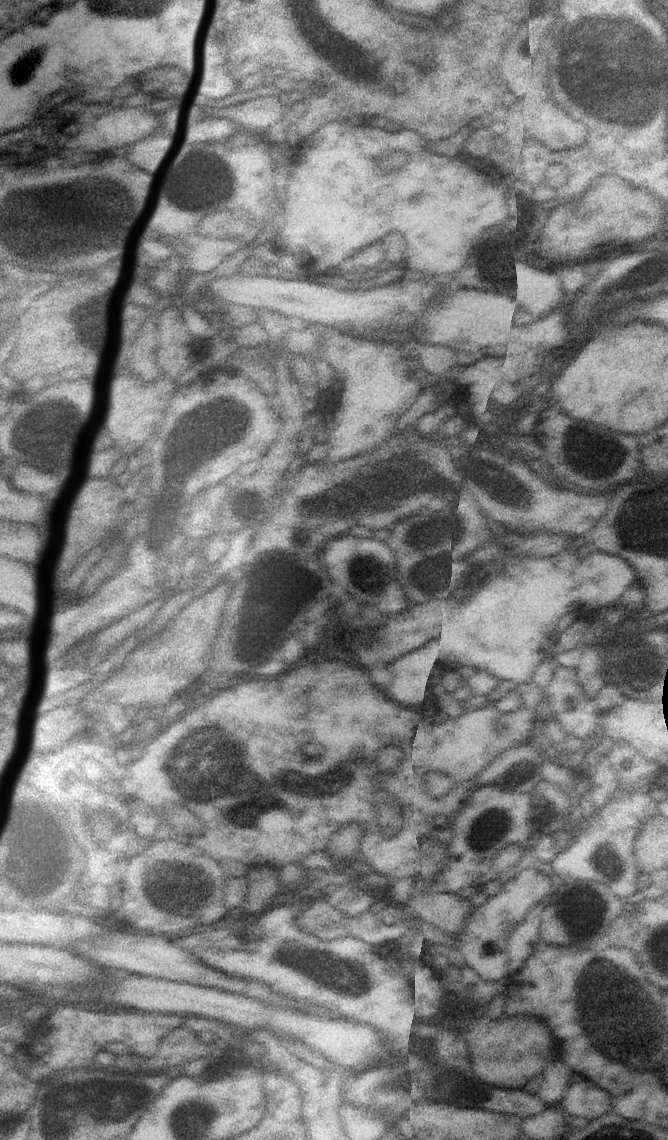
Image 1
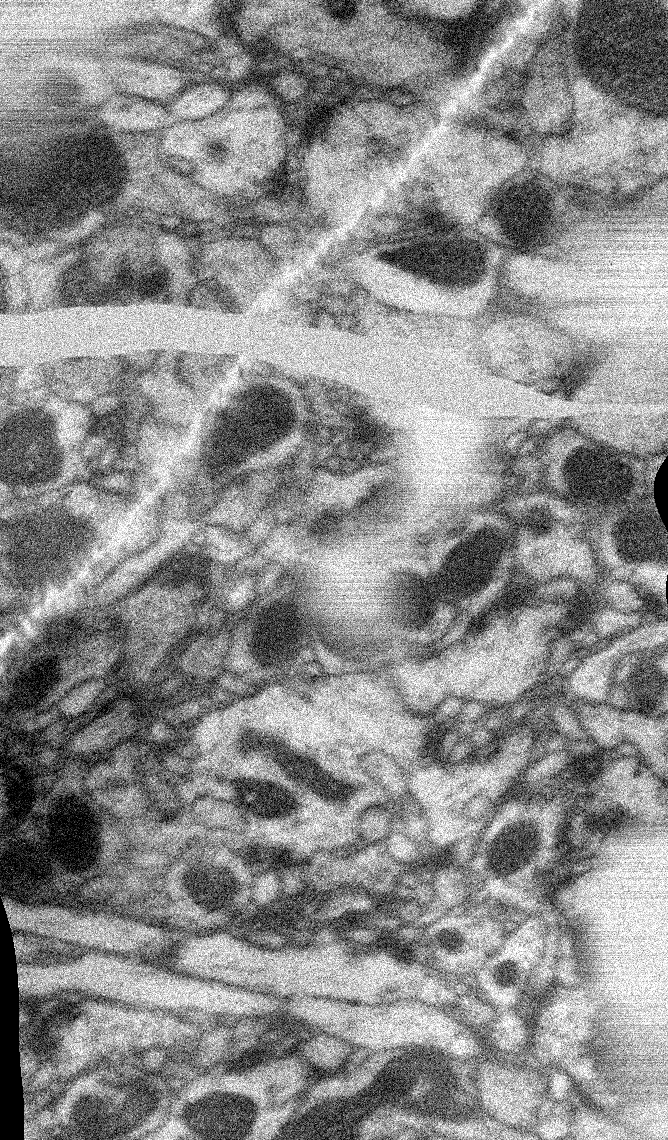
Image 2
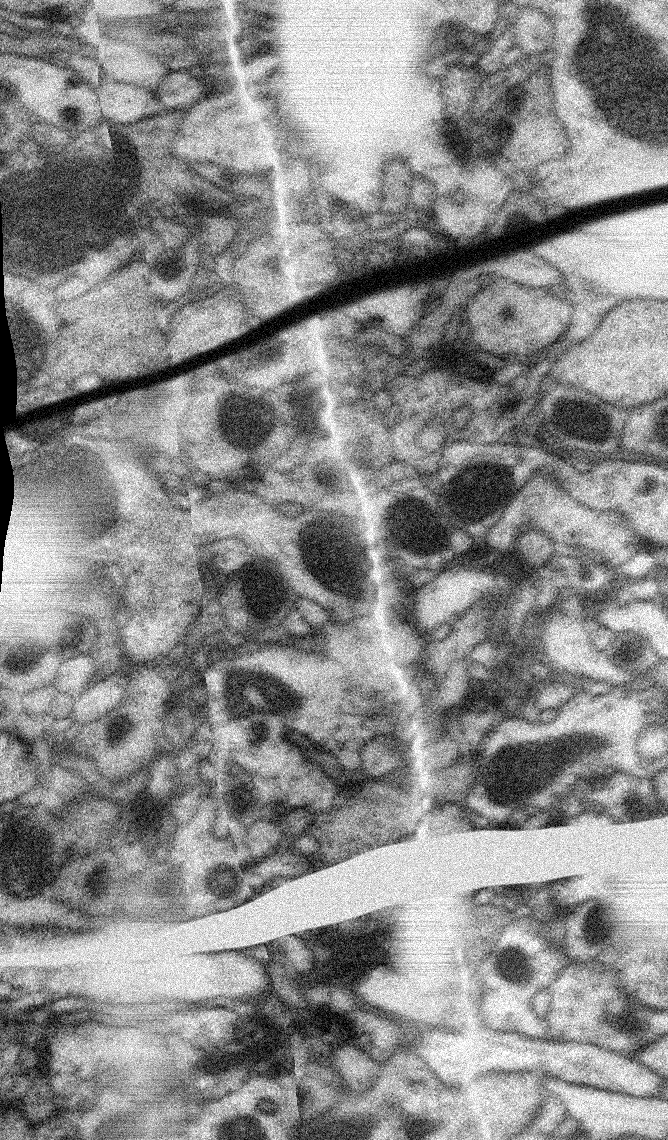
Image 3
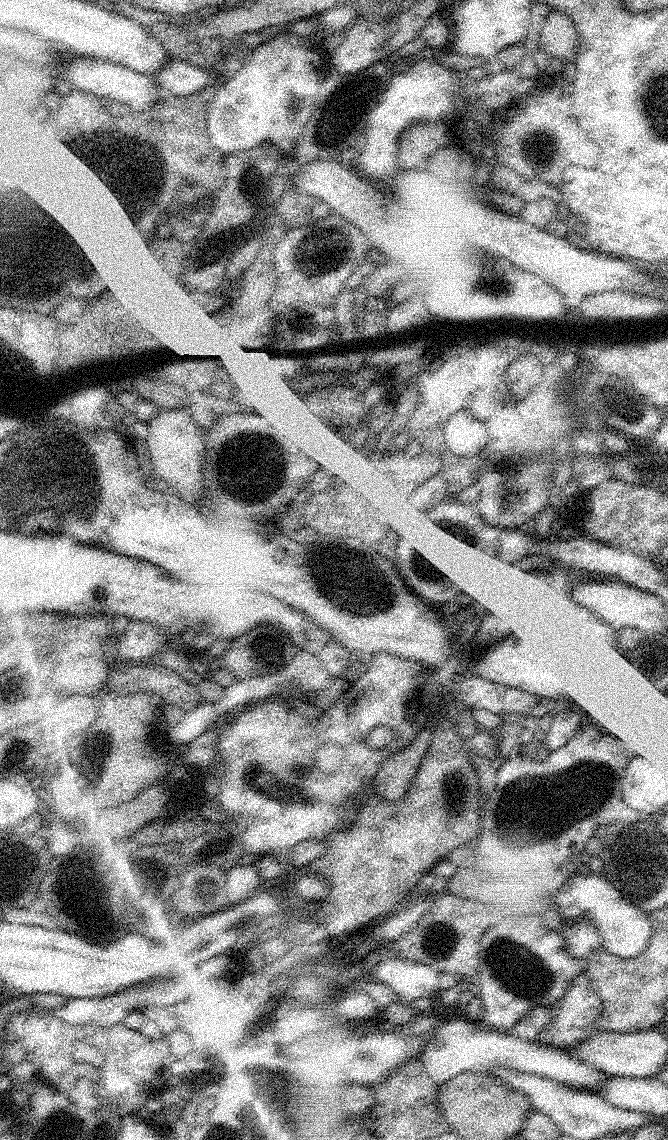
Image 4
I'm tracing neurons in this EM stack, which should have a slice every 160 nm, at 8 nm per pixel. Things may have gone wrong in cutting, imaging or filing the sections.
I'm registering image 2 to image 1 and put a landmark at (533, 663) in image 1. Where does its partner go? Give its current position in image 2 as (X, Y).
(541, 685)

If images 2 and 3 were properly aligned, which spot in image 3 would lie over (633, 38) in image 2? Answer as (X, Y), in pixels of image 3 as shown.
(621, 63)

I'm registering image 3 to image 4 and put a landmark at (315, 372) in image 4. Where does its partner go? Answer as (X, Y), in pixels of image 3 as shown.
(300, 360)

